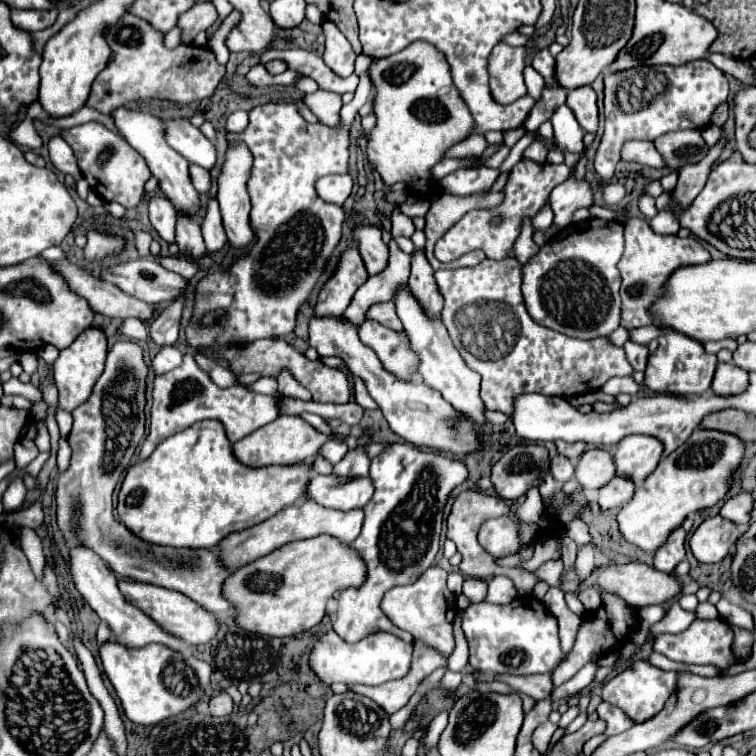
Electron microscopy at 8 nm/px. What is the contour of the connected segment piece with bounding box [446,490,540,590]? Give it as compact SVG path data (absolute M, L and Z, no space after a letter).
M466 490L462 492L454 504L452 504L452 512L448 516L448 532L446 536L450 540L454 540L454 544L458 546L458 552L462 554L462 562L460 562L460 572L472 578L482 578L482 580L492 580L494 576L508 576L514 580L514 586L518 590L530 590L534 588L534 584L538 584L538 576L530 570L524 568L508 568L508 566L500 566L496 560L496 556L490 556L490 552L486 552L486 548L482 548L482 544L478 544L478 528L490 520L490 518L498 518L498 516L508 516L510 514L510 506L500 498L500 496L488 496L480 490Z

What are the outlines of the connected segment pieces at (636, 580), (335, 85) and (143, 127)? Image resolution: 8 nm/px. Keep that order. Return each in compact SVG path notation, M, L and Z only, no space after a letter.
M640 562L596 566L592 570L592 574L582 580L582 586L594 586L602 592L616 594L622 600L626 600L626 604L630 604L632 608L642 608L642 606L648 606L648 604L662 604L662 602L674 598L676 594L680 594L680 588L682 588L672 574L658 572L658 570L654 570L646 564L640 564Z
M272 48L270 52L264 52L260 56L262 64L266 64L270 60L284 60L290 70L296 70L296 72L314 78L322 90L332 90L336 94L346 94L346 92L354 92L356 86L358 86L358 76L356 74L352 74L348 78L336 76L324 64L324 60L310 50L302 50L302 48L276 50L276 48Z
M116 108L116 112L110 114L114 120L114 126L118 128L118 132L126 138L126 142L144 156L152 176L156 176L160 180L160 188L164 192L164 196L176 206L178 212L182 214L196 214L200 200L198 200L198 192L194 190L194 186L190 184L190 176L188 176L188 160L182 158L182 154L174 152L168 144L166 144L166 128L164 122L156 116L152 116L150 112L142 112L142 110L134 110L134 108Z

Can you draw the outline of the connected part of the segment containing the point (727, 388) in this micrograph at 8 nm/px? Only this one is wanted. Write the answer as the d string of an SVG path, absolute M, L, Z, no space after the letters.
M718 362L716 374L712 380L712 392L718 396L730 396L740 394L748 386L748 372L742 368L736 368L736 364Z

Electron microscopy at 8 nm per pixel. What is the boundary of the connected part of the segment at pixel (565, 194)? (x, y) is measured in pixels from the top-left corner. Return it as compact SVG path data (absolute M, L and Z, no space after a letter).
M574 176L552 190L550 206L554 212L556 230L564 230L570 226L572 216L578 208L588 208L592 204L592 190L586 180L576 182Z

